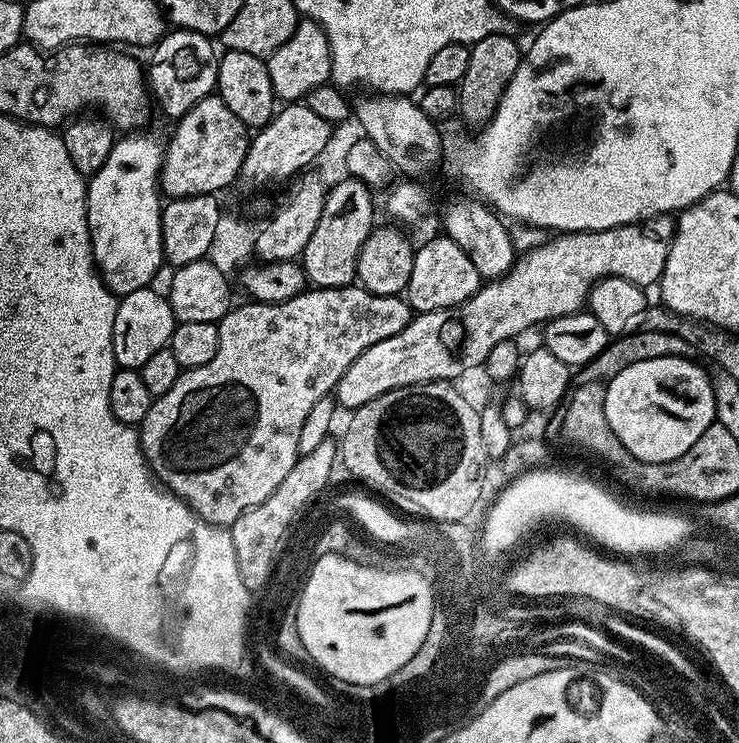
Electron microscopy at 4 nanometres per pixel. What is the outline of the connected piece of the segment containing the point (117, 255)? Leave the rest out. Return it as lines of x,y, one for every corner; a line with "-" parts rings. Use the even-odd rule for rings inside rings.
140,130
133,131
115,141
110,150
110,158
106,158
106,166
98,170
87,181
88,189
88,229
92,231
92,258
104,285
112,291
112,295
122,298
126,294
134,294
134,290
142,290
153,283
152,279
160,272
160,264
165,263
162,246
162,189
160,186
160,167
164,165
165,145
160,144
156,136
143,136

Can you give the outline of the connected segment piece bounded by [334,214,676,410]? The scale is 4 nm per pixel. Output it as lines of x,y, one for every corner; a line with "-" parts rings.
668,214
597,232
562,232
553,235
542,246
517,255
512,269
505,276
487,281
469,300
462,302
457,308
413,315
412,321
402,330
398,330
394,338
382,338
382,342
374,342
374,346
370,346
362,355
354,358
350,370
342,374
342,378
336,384
334,399
339,407
355,410
382,394
393,392
395,388
428,384
431,380
455,381
455,376
484,365
490,350
494,350
498,342
516,340
527,328
532,328
535,324
543,326
559,316
581,311
593,285
608,276
626,279
639,286
657,283
664,272
674,237
676,220

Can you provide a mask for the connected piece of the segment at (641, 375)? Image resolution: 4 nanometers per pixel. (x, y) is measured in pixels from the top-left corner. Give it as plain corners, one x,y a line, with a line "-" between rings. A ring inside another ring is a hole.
674,356
636,361
607,381
606,419
633,461
640,461
645,466
670,463
686,454
686,450
706,434
709,426
717,423
712,376
693,360
687,356

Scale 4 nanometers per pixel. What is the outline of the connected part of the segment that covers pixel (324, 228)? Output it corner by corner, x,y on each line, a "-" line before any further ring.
343,179
327,189
322,218
318,218
302,257
307,283
318,288
347,288
356,280
358,254
377,223
378,204
372,201
373,189
360,180

